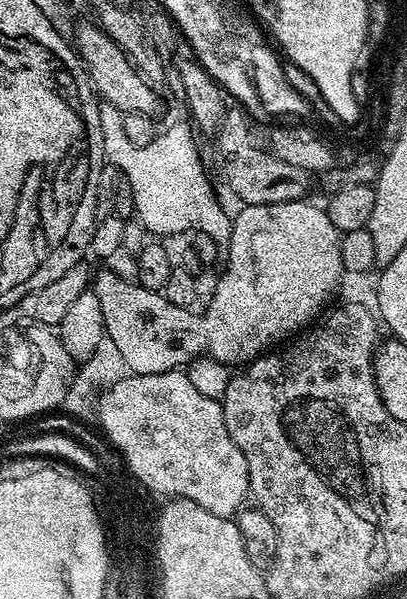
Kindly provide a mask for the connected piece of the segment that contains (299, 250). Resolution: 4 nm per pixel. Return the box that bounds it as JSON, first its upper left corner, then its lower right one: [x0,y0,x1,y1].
[92,200,344,375]

